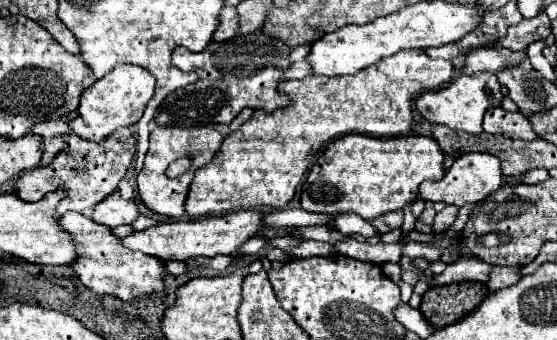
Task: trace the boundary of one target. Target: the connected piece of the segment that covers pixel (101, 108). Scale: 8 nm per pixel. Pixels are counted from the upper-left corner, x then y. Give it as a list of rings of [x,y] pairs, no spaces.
[[[133,64],[115,66],[109,74],[105,74],[101,80],[97,80],[91,88],[87,88],[81,94],[81,104],[77,108],[77,116],[69,122],[71,132],[81,138],[87,138],[87,140],[101,142],[113,130],[139,122],[145,106],[149,104],[149,100],[153,96],[153,88],[155,88],[155,78],[147,70],[133,66]]]

